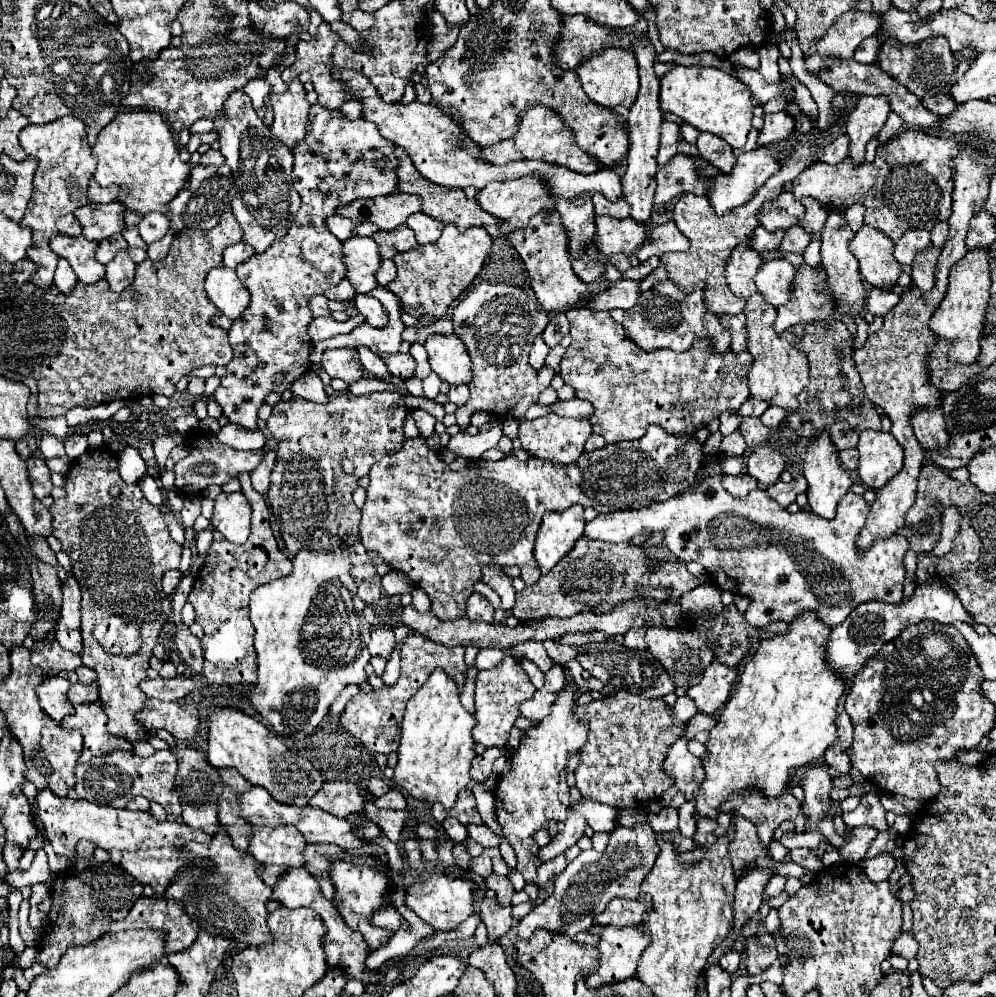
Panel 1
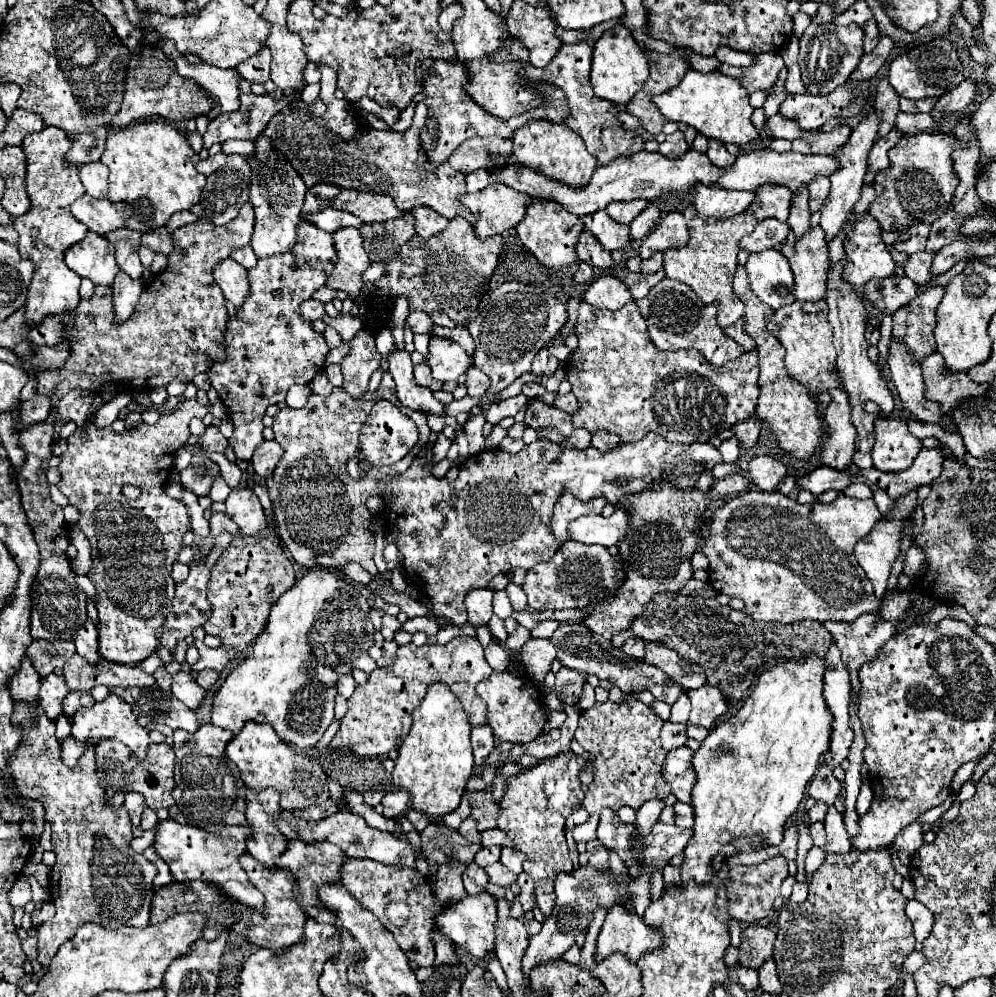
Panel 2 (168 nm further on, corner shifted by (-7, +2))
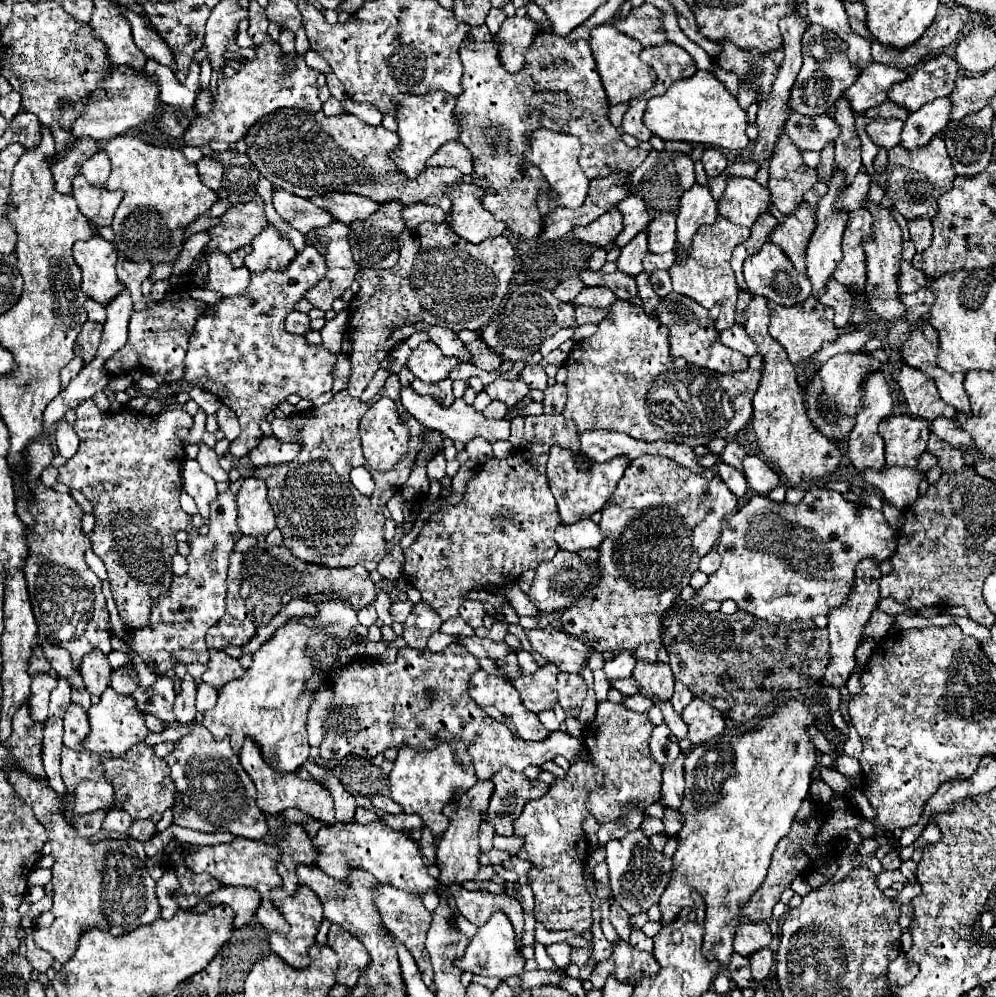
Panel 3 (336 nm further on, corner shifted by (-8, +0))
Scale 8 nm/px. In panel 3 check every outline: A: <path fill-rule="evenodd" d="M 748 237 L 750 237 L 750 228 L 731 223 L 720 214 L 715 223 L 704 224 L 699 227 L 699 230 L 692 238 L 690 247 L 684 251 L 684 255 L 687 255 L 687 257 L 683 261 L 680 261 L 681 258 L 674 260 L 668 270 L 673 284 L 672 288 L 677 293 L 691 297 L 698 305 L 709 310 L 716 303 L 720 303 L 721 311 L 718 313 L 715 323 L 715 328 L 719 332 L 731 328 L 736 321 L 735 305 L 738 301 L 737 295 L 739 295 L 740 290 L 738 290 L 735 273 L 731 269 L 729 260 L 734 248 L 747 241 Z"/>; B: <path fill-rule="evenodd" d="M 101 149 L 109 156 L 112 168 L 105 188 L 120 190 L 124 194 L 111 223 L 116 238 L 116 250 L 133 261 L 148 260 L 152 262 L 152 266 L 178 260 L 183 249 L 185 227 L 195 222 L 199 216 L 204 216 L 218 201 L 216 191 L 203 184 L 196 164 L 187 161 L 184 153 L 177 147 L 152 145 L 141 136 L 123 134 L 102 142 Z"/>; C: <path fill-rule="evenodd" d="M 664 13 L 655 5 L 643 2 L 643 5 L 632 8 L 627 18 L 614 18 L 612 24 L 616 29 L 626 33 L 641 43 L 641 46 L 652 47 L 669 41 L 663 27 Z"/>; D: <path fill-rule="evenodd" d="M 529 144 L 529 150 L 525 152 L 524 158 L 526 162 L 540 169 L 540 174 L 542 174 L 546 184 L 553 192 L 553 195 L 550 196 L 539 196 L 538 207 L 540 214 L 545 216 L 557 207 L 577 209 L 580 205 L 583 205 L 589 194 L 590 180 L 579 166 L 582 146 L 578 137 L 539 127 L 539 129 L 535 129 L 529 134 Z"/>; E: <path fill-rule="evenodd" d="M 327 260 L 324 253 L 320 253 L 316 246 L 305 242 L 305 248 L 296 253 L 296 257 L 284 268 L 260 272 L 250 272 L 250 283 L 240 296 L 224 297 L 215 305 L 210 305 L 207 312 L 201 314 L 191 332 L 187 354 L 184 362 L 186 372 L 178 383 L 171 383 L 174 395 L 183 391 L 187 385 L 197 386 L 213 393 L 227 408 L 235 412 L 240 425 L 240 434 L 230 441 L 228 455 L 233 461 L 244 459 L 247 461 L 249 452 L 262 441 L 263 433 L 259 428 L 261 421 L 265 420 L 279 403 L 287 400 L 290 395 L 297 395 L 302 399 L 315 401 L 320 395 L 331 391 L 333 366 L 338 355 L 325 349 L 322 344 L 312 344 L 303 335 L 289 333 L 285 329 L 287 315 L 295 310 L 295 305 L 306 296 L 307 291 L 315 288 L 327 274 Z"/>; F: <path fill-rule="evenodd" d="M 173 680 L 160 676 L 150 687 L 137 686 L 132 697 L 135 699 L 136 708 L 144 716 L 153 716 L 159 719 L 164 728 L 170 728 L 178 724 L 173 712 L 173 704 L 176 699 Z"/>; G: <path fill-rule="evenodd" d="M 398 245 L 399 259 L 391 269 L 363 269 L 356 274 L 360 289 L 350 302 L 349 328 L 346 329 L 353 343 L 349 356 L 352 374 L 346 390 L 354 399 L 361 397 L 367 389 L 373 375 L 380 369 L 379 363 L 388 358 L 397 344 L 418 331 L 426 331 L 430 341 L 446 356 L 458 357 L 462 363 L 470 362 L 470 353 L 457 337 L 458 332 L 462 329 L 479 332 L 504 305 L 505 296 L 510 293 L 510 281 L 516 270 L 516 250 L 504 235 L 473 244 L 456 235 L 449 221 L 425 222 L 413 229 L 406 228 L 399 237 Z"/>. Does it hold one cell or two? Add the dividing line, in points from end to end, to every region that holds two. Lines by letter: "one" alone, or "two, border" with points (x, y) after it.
A: one
B: one
C: one
D: one
E: one
F: one
G: two, border (426, 330), (429, 325), (438, 324), (450, 328), (457, 333)

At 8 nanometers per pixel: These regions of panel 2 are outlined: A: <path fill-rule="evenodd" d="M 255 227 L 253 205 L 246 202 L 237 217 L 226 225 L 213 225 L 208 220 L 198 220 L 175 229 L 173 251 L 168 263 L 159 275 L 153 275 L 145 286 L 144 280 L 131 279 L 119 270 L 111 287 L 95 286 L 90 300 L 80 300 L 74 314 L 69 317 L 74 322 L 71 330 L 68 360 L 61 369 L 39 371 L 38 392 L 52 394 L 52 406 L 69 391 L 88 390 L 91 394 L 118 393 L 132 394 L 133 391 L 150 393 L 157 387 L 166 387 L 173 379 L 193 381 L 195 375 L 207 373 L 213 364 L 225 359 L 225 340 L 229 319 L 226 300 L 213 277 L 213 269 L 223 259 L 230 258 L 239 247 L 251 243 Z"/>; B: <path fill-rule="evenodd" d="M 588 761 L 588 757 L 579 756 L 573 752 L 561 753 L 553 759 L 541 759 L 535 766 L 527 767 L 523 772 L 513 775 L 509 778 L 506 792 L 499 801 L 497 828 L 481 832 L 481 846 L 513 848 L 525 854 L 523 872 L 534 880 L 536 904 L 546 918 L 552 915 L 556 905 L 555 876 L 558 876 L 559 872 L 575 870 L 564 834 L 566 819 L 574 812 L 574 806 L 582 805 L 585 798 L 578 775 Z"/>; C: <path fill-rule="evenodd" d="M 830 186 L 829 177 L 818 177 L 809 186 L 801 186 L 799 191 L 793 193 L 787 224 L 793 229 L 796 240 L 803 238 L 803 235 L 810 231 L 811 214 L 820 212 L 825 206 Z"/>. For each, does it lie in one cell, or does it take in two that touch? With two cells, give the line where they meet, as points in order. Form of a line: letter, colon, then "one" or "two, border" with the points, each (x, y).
A: two, border (144, 285), (133, 312), (124, 322), (117, 325), (112, 321), (111, 287)
B: two, border (497, 828), (503, 830), (513, 840), (513, 848)
C: two, border (807, 186), (808, 205), (811, 213)

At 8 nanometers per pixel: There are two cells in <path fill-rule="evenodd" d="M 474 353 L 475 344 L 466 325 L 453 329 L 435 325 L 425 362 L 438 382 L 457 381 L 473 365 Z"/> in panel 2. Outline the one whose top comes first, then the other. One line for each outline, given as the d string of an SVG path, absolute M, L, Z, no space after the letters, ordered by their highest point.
M435 325L433 332L431 332L431 336L440 336L445 339L451 339L454 343L458 343L460 347L463 347L469 357L473 358L474 356L475 344L466 325L458 325L453 329Z
M431 336L425 362L429 365L433 379L438 382L457 381L473 365L463 347L451 339Z

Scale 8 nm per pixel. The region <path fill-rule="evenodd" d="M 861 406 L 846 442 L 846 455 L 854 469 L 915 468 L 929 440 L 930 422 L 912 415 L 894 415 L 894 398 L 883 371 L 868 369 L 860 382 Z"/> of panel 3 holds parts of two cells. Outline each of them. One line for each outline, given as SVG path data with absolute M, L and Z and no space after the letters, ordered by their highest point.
M866 370L862 382L860 382L860 393L861 406L859 410L856 410L855 424L847 438L846 455L856 470L862 471L868 468L881 470L885 468L886 462L884 442L878 434L878 425L882 419L894 415L894 398L883 371Z
M892 415L882 419L878 434L883 438L884 456L887 467L915 468L929 440L930 422L912 415Z

